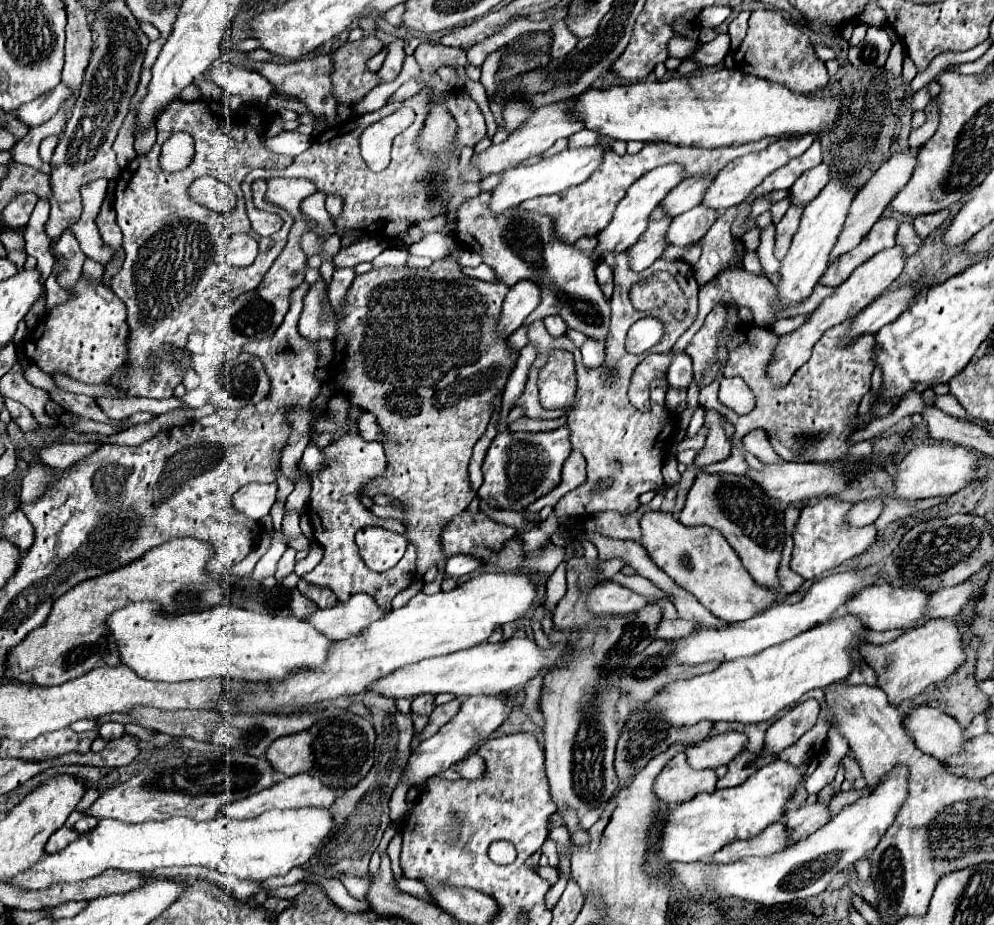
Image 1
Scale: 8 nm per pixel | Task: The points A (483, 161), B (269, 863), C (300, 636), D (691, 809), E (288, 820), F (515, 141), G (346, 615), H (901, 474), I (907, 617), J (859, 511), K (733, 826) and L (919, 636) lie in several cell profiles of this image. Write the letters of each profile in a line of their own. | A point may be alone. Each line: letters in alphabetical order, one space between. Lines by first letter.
A F
B E
C
D K
G
H
I
J
L

